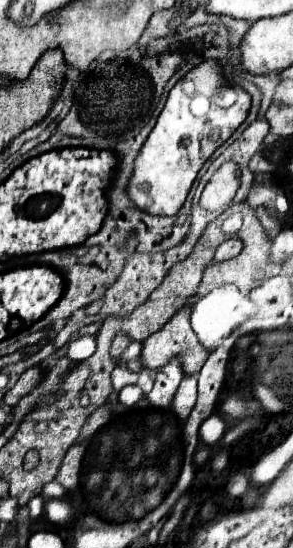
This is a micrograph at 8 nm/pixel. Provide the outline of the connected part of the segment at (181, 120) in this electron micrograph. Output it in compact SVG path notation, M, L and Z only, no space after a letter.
M205 61L177 81L155 129L135 157L133 175L127 183L127 197L133 207L149 215L175 215L203 163L245 121L249 105L251 97L243 89L225 85L217 61Z

